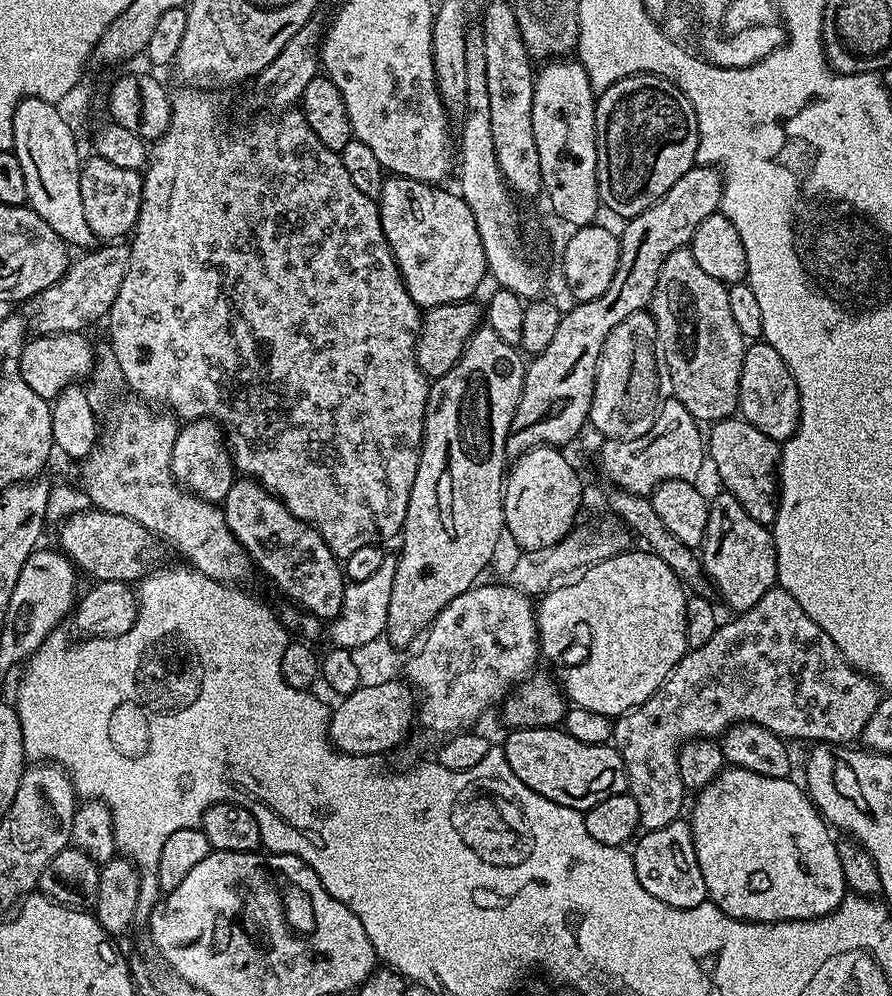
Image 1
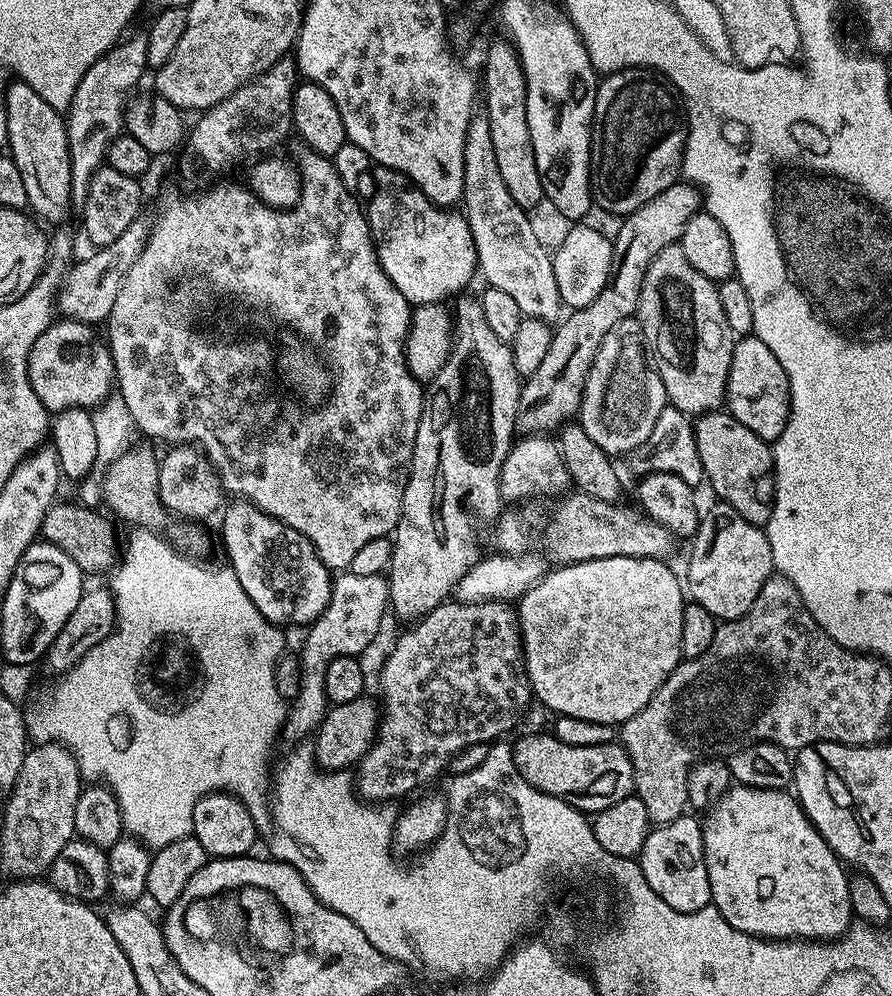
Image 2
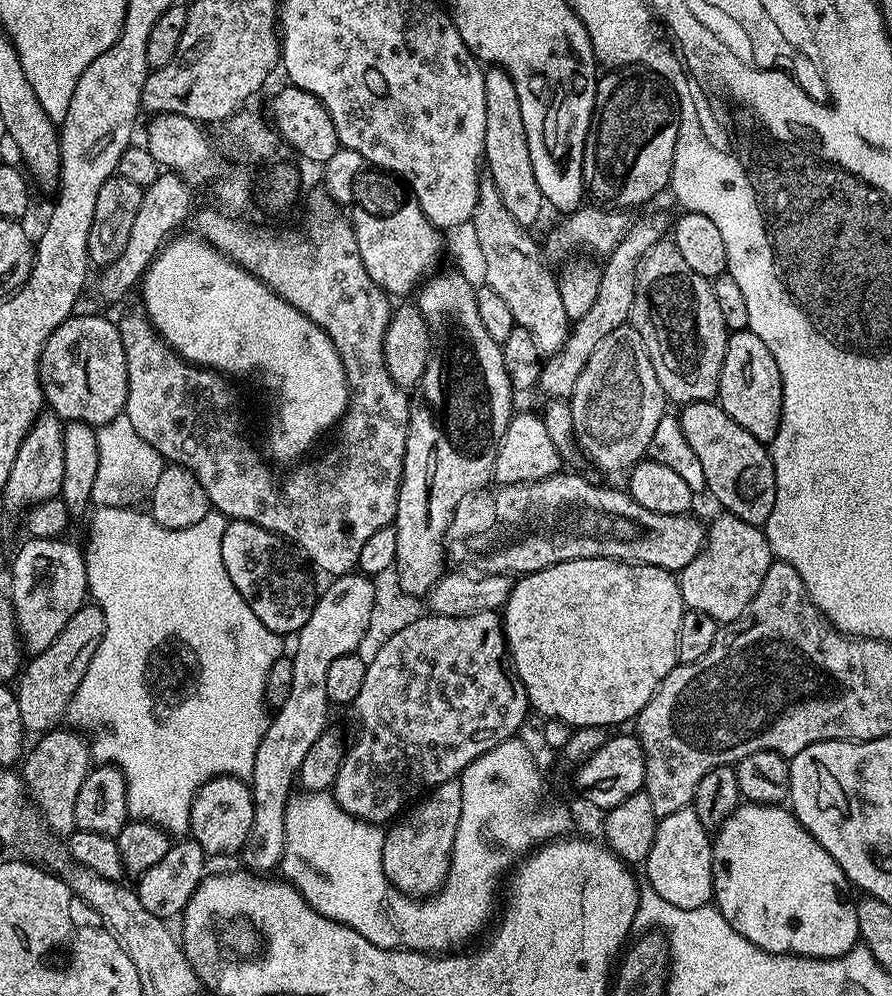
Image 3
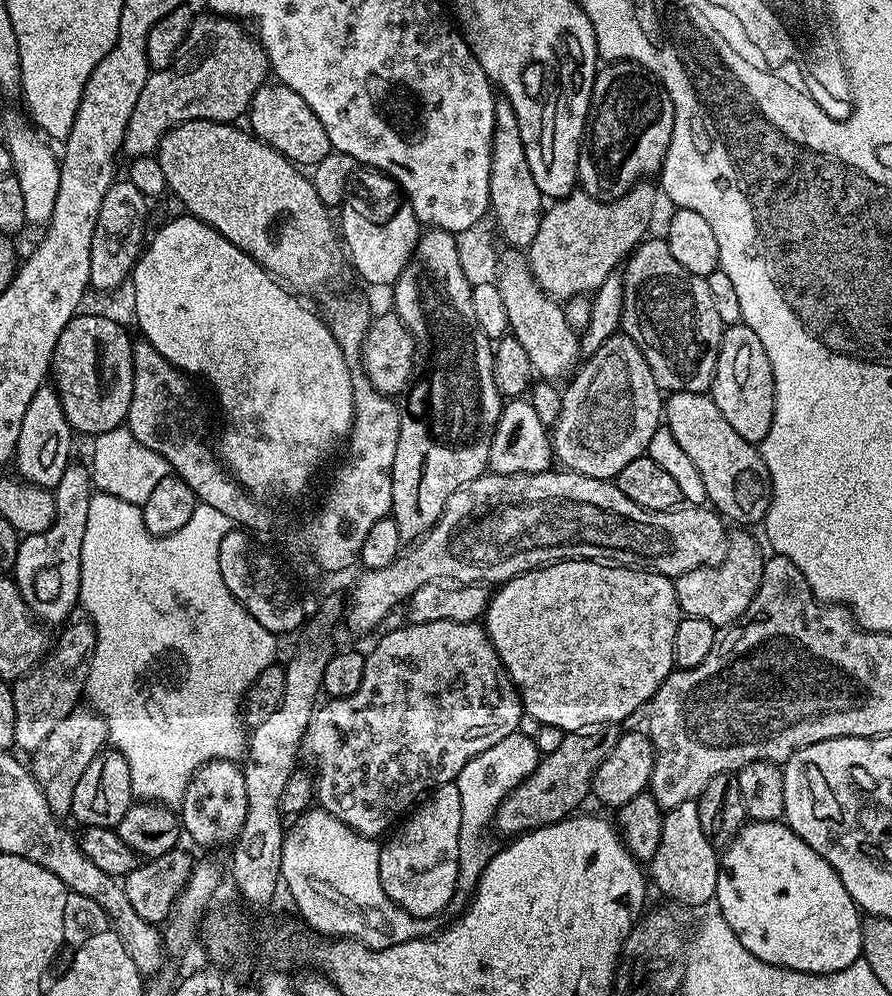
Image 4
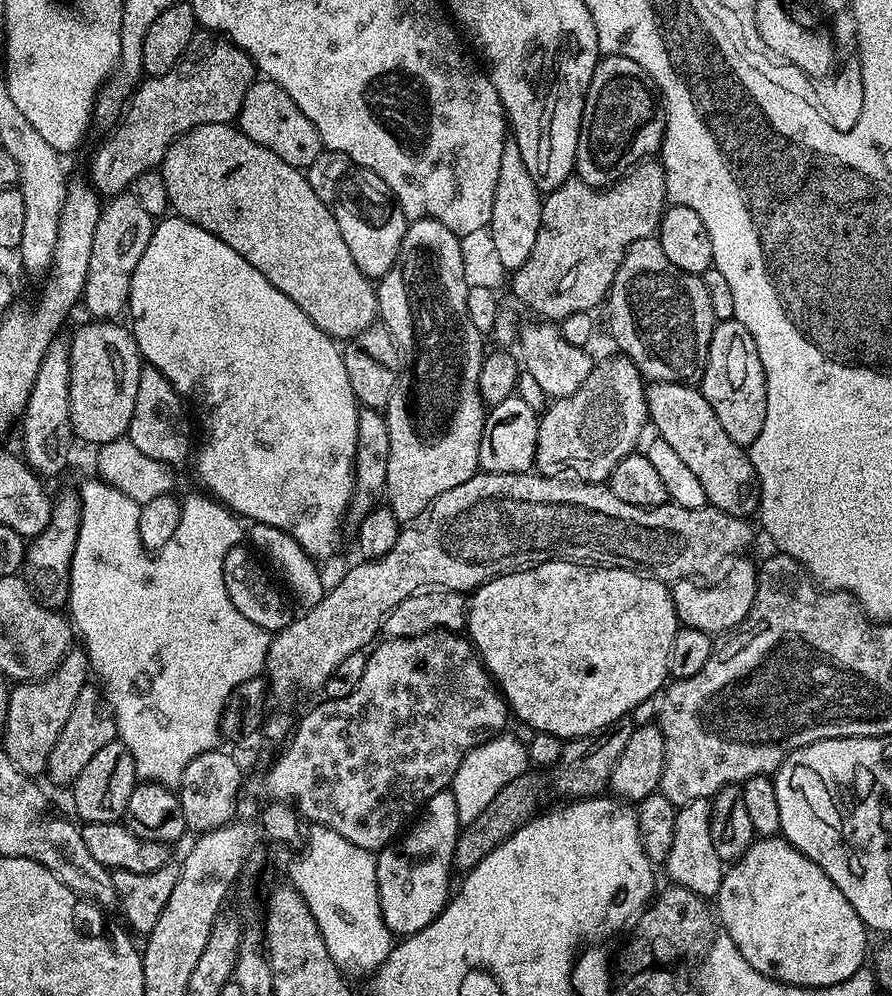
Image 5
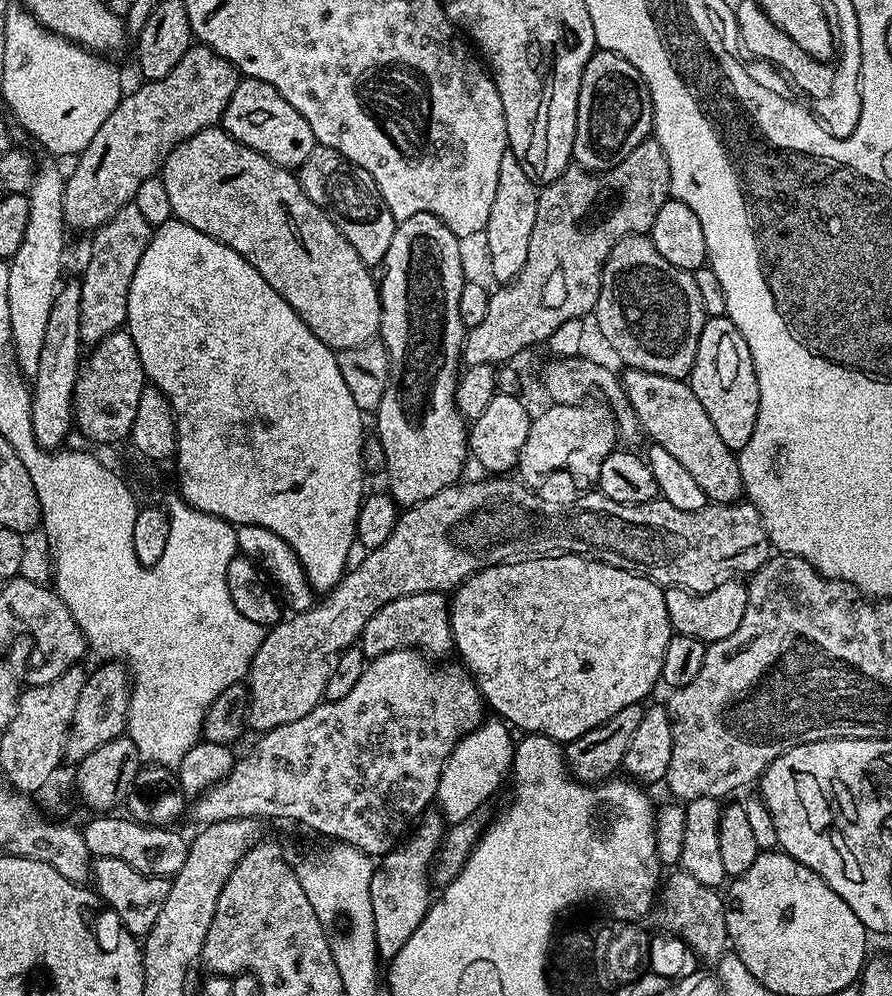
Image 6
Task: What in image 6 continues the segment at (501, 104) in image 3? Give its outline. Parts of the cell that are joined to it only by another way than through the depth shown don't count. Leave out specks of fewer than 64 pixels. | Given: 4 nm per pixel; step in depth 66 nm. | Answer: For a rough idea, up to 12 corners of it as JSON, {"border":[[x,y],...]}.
{"border":[[508,151],[484,228],[496,282],[530,250],[538,185]]}

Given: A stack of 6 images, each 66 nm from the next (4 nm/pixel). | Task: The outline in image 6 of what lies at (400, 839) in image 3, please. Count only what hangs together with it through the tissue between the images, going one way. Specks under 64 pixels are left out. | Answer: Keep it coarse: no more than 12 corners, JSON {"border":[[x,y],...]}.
{"border":[[439,811],[371,876],[377,955],[397,956],[431,908]]}

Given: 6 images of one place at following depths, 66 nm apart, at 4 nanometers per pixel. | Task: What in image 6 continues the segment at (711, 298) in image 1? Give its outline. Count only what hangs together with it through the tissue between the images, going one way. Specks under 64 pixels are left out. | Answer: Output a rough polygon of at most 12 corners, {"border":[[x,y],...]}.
{"border":[[624,236],[594,309],[624,366],[691,377],[693,273]]}

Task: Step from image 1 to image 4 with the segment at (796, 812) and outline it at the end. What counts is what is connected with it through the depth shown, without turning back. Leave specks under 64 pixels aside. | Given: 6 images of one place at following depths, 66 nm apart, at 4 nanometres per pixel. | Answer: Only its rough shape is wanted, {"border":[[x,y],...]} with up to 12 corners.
{"border":[[780,820],[720,856],[718,915],[762,962],[862,956],[842,878]]}

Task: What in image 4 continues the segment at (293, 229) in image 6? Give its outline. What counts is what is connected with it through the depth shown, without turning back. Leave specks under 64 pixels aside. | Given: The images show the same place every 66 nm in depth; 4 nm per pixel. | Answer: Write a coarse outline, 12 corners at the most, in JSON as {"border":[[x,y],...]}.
{"border":[[232,122],[158,149],[185,213],[293,293],[346,268],[299,167]]}

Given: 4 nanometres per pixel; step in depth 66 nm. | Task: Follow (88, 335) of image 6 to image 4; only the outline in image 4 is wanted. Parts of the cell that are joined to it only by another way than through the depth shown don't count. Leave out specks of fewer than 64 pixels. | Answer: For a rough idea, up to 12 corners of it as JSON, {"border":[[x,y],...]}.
{"border":[[127,178],[102,198],[89,285],[131,277],[149,201]]}

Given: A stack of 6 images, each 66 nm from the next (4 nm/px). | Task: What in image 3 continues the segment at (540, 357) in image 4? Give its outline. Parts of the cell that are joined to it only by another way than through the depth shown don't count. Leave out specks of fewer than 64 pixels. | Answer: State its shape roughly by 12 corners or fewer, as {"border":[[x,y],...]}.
{"border":[[481,179],[471,222],[485,285],[541,355],[568,319],[540,245]]}

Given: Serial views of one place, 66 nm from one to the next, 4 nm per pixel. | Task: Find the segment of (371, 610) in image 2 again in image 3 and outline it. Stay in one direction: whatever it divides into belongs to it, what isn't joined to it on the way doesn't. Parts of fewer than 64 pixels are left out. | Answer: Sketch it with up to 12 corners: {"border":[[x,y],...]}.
{"border":[[337,576],[295,633],[290,694],[250,777],[247,871],[279,869],[286,806],[329,727],[326,673],[365,643],[375,590]]}

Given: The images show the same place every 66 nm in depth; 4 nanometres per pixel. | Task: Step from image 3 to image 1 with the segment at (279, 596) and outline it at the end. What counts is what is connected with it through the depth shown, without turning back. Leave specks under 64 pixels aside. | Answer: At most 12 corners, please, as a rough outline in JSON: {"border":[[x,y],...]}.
{"border":[[251,478],[226,526],[253,565],[321,622],[342,606],[341,561]]}

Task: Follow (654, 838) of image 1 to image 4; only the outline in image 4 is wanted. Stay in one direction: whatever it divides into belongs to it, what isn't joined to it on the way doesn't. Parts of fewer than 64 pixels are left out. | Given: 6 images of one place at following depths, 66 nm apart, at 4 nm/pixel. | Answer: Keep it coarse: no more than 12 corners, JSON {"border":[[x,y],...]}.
{"border":[[696,801],[667,809],[651,883],[711,905],[721,871]]}

